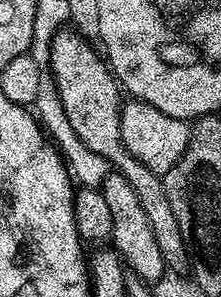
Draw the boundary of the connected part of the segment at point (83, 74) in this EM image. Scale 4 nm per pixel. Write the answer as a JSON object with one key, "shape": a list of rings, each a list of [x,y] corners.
{"shape":[[[66,26],[55,34],[51,42],[51,58],[48,65],[58,101],[64,106],[64,114],[68,114],[68,122],[72,122],[72,130],[76,130],[76,136],[90,150],[96,150],[96,154],[100,154],[108,161],[111,169],[117,170],[121,176],[128,178],[136,198],[140,198],[140,206],[144,206],[148,226],[152,226],[152,234],[156,234],[156,246],[160,246],[160,254],[164,258],[167,269],[185,269],[188,261],[184,238],[180,234],[180,222],[176,222],[172,202],[168,202],[168,194],[162,185],[162,176],[148,170],[148,166],[144,166],[144,162],[137,160],[122,141],[120,114],[124,96],[120,91],[120,85],[111,72],[109,63],[100,55],[99,49],[97,47],[94,49],[80,33],[73,32],[71,28]]]}

